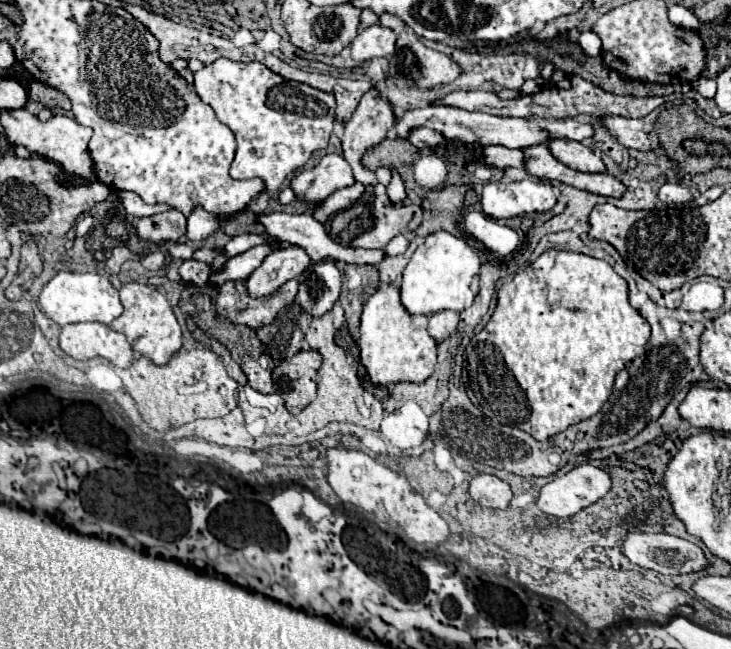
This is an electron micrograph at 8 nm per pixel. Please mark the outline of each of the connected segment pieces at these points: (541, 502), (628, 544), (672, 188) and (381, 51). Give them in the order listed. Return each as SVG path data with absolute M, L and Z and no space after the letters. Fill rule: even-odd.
M582 464L548 482L538 498L538 508L556 518L568 518L600 500L612 486L606 470Z
M628 532L626 540L624 540L624 554L628 556L630 562L642 566L642 568L650 568L654 572L660 574L690 574L690 572L704 572L708 568L708 560L702 552L700 546L672 536L672 534L644 534L644 532Z
M664 184L660 190L658 190L658 198L664 202L664 204L686 204L692 200L692 194L686 186L682 184Z
M374 24L358 32L358 36L350 44L350 50L356 62L366 62L378 56L392 56L394 46L396 46L396 34L390 28Z

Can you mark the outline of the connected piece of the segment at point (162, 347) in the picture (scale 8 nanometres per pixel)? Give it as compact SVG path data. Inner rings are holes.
M128 282L118 288L120 292L120 302L124 306L122 316L118 316L110 328L116 332L122 332L128 342L132 344L132 350L142 354L144 358L152 360L154 364L168 364L170 358L182 348L182 332L180 324L176 322L176 316L168 304L168 300L148 284L140 282Z

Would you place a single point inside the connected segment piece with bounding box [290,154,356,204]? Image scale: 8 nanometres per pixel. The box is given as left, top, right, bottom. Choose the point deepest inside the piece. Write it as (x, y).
(333, 172)

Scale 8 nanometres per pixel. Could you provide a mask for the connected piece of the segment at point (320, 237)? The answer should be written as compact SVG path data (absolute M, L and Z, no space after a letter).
M268 212L268 214L256 214L256 222L260 222L266 228L266 234L278 240L286 240L294 246L304 248L310 258L314 262L322 260L322 258L334 258L334 260L342 260L342 262L354 262L354 264L380 264L386 258L384 250L364 250L364 248L342 248L340 244L336 244L328 232L324 230L324 226L320 222L314 220L312 214L286 214L286 212Z

